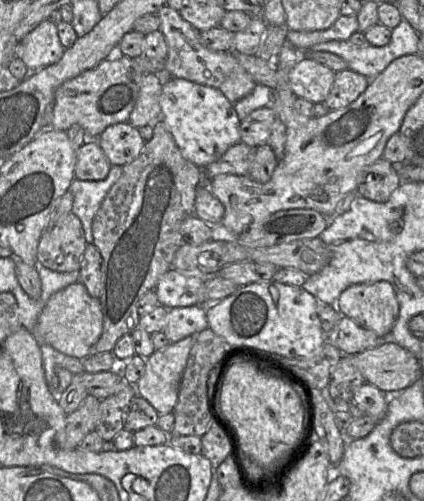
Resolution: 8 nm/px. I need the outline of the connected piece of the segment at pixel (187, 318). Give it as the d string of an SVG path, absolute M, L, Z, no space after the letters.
M196 304L168 309L167 324L162 332L170 343L175 343L188 336L195 336L207 327L206 307Z

